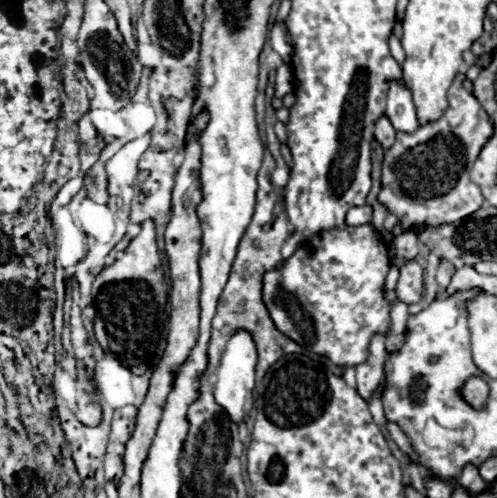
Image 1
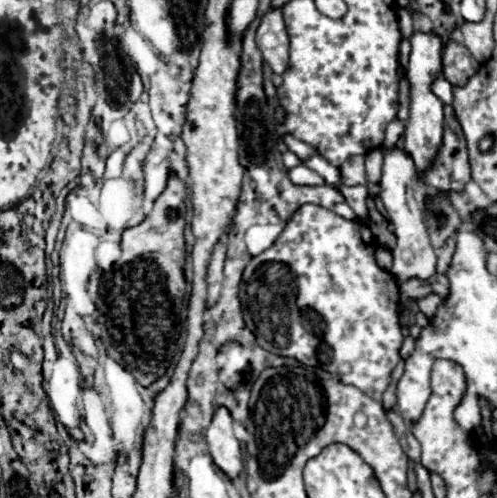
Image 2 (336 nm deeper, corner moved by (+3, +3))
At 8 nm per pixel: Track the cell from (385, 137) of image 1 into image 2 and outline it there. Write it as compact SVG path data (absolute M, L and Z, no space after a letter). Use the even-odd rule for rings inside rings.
M351 157L341 165L339 169L341 181L345 185L367 185L367 175L365 175L365 157Z

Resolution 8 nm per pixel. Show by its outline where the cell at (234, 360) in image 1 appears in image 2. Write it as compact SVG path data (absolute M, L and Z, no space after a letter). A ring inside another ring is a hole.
M219 407L207 433L207 443L215 465L229 477L235 479L241 469L241 445L233 435L233 419L225 407Z

